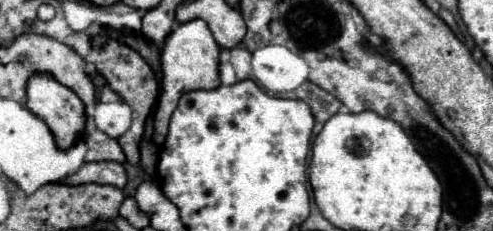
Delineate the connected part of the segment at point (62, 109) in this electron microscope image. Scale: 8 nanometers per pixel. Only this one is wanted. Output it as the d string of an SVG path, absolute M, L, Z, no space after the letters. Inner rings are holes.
M33 73L27 79L27 109L47 123L49 131L53 131L55 143L61 149L69 149L75 143L75 139L83 135L85 107L81 99L69 87L57 83L57 79L53 79L53 75L49 73Z

